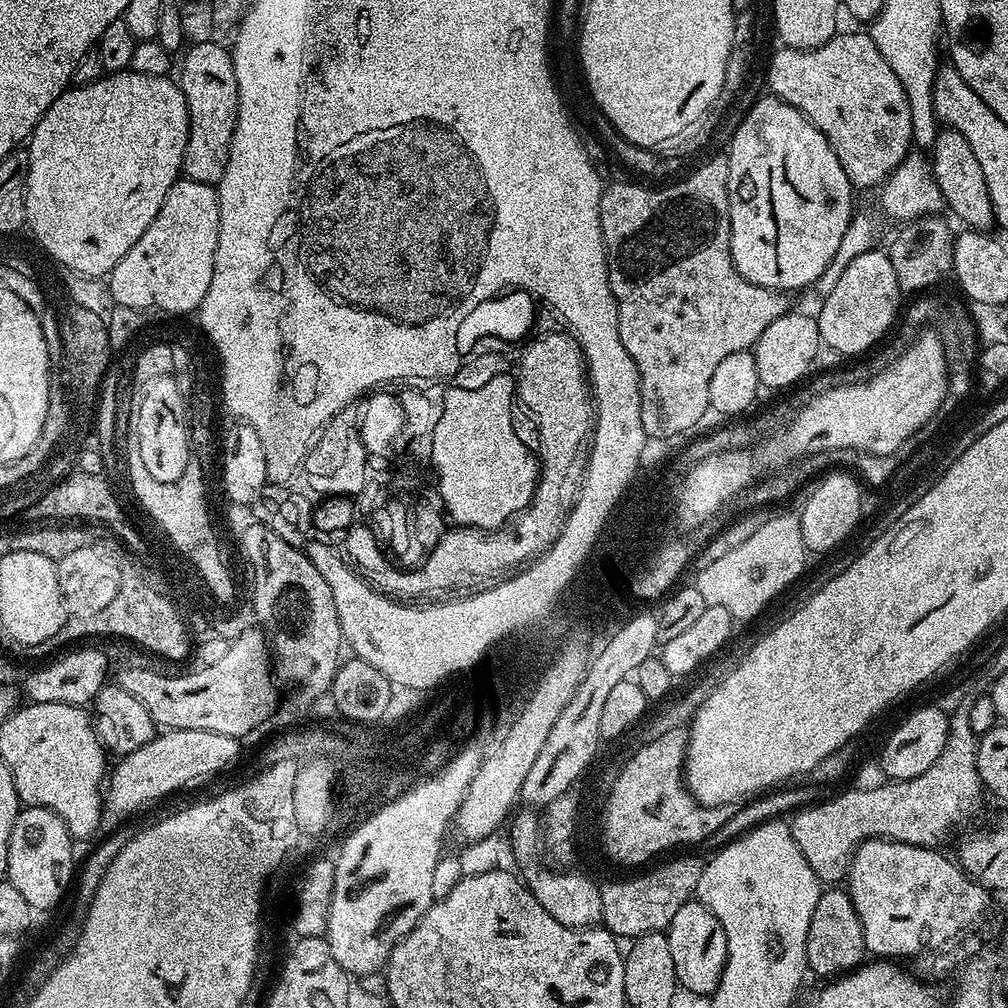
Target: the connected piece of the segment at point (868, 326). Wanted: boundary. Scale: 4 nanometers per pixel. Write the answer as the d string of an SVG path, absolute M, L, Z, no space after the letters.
M876 251L858 254L858 258L854 258L846 270L842 270L838 282L834 282L834 290L823 297L824 305L816 316L823 347L833 348L844 356L850 356L848 358L856 358L875 349L897 323L902 308L902 293L888 253Z

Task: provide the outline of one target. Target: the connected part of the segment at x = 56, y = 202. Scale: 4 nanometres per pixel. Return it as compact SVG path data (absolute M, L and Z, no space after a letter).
M131 70L122 72L109 72L100 79L89 84L69 87L57 100L42 114L38 126L33 130L26 144L28 153L28 185L24 187L25 202L24 214L27 227L32 227L36 240L55 259L57 265L64 264L72 273L82 277L104 278L112 271L120 259L146 234L146 226L154 222L166 194L181 179L184 166L184 151L188 141L188 107L186 98L182 94L179 83L168 76L151 76L150 74L138 74Z

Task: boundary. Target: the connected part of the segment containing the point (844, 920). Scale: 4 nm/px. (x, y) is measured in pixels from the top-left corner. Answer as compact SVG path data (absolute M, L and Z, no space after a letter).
M840 886L821 891L818 906L814 906L814 918L810 918L810 934L806 934L809 969L813 973L816 971L820 976L828 976L824 978L839 978L845 972L850 972L865 963L867 952L862 922L847 891Z

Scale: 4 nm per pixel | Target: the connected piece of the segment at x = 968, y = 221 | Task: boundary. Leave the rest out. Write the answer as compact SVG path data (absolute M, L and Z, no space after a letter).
M944 126L937 131L934 142L930 145L930 152L932 152L932 156L930 155L932 177L936 180L938 190L944 195L947 211L952 211L969 229L991 229L996 215L992 209L982 166L978 166L978 158L974 158L970 142L966 142L966 138L958 134L958 130Z

